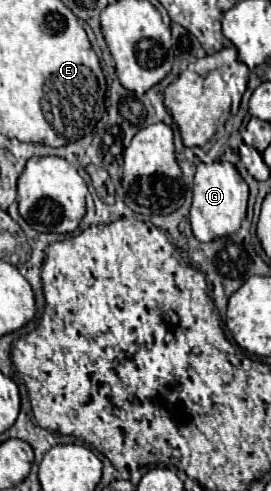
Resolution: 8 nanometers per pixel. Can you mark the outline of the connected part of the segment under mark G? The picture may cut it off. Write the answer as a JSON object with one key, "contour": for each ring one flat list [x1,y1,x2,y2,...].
{"contour":[[214,161,214,163,200,163,194,175,192,187,194,199,190,207,190,225,192,233,198,241,208,243,214,237,232,235,240,229,242,219,246,217,246,201,248,201,248,185,236,171,236,167,228,161]]}

